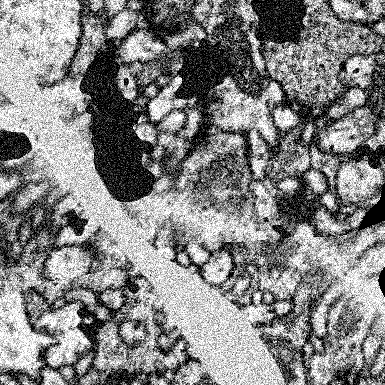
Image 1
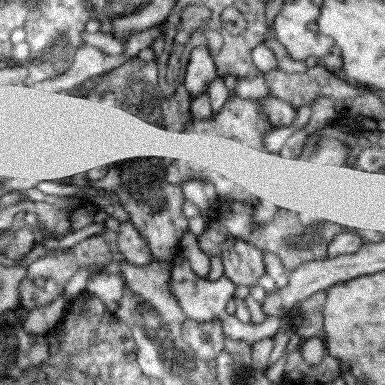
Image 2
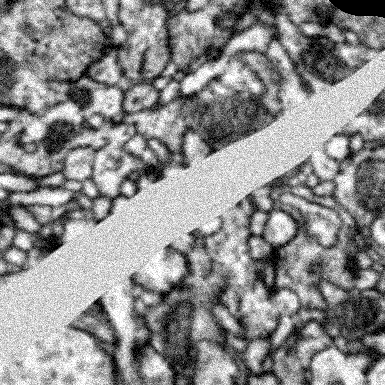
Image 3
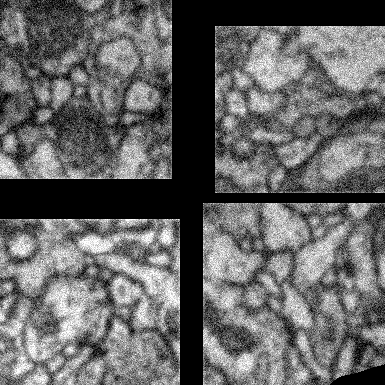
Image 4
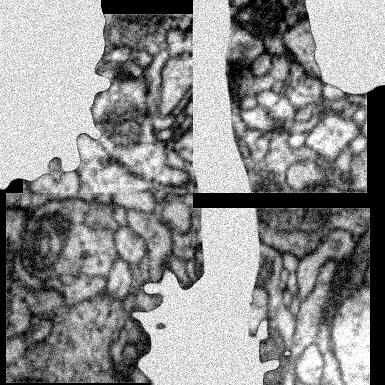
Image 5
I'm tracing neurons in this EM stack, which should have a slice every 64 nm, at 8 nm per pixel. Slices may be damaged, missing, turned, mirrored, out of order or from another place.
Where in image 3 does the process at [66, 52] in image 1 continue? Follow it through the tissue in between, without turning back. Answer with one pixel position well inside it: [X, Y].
[59, 375]

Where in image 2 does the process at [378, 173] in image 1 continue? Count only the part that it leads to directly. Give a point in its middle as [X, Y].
[24, 242]

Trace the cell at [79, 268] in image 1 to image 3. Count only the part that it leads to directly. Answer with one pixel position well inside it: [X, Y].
[254, 353]

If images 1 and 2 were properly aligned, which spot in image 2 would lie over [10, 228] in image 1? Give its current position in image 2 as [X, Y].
[334, 138]

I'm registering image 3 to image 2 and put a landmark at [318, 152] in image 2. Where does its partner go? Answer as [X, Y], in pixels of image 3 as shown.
[220, 366]

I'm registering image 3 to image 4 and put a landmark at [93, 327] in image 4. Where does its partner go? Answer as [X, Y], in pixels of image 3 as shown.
[125, 58]

